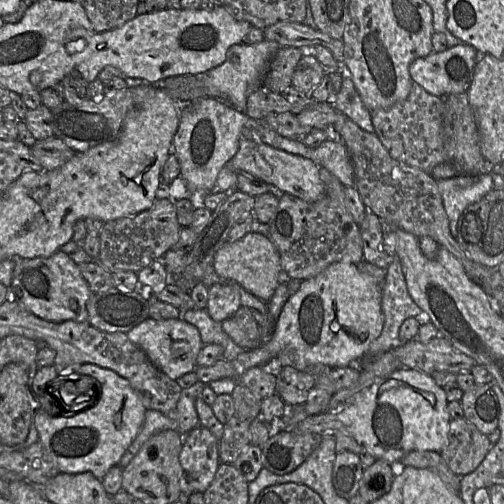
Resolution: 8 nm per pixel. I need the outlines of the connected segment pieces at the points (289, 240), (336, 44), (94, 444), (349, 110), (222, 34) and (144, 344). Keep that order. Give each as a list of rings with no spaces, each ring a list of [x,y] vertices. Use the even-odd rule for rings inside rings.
[[[323,167],[319,168],[319,175],[326,188],[325,195],[321,199],[315,202],[307,202],[287,192],[283,192],[280,195],[275,216],[270,223],[270,239],[280,255],[283,271],[291,279],[304,281],[317,276],[333,263],[358,264],[364,260],[360,225],[355,222],[346,207],[345,186],[337,177]]]
[[[277,22],[263,29],[265,39],[277,42],[281,47],[309,47],[322,45],[328,48],[339,64],[345,65],[344,44],[303,23]]]
[[[81,364],[66,368],[60,374],[56,380],[58,384],[64,384],[66,380],[77,381],[83,376],[91,377],[96,381],[98,392],[94,399],[88,399],[91,405],[78,412],[66,410],[64,414],[51,414],[48,410],[39,411],[34,419],[39,441],[59,473],[76,474],[88,471],[101,480],[111,467],[118,465],[121,457],[137,436],[147,409],[130,382],[110,369],[94,364]]]
[[[351,77],[343,78],[334,107],[349,117],[361,129],[375,133],[371,112],[365,107]]]
[[[216,6],[212,10],[166,8],[137,15],[122,26],[102,33],[89,33],[84,27],[77,27],[68,33],[67,43],[79,38],[86,40],[89,58],[78,64],[76,70],[89,83],[98,79],[104,67],[111,65],[127,77],[141,78],[152,84],[172,76],[200,74],[221,65],[226,60],[228,49],[232,45],[242,44],[251,27],[247,21],[236,20],[224,6]]]
[[[147,318],[127,333],[132,343],[142,349],[152,363],[171,379],[177,380],[198,367],[197,357],[204,346],[199,330],[182,319]]]

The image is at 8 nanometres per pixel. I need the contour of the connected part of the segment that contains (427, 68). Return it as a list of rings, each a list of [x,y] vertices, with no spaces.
[[[461,43],[449,47],[443,52],[432,52],[430,55],[415,59],[409,66],[409,73],[413,82],[419,84],[427,92],[446,97],[452,94],[467,92],[477,63],[477,50],[469,45]]]

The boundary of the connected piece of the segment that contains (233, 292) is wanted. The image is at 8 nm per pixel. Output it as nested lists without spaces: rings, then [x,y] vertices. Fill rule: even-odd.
[[[236,282],[214,284],[209,287],[206,310],[213,320],[223,322],[237,312],[242,306],[240,288]]]

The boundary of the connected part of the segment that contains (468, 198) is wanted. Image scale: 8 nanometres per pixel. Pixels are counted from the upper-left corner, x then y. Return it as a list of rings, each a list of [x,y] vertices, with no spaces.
[[[493,174],[459,175],[437,180],[449,218],[450,232],[457,239],[458,220],[469,205],[481,200],[494,188]]]

